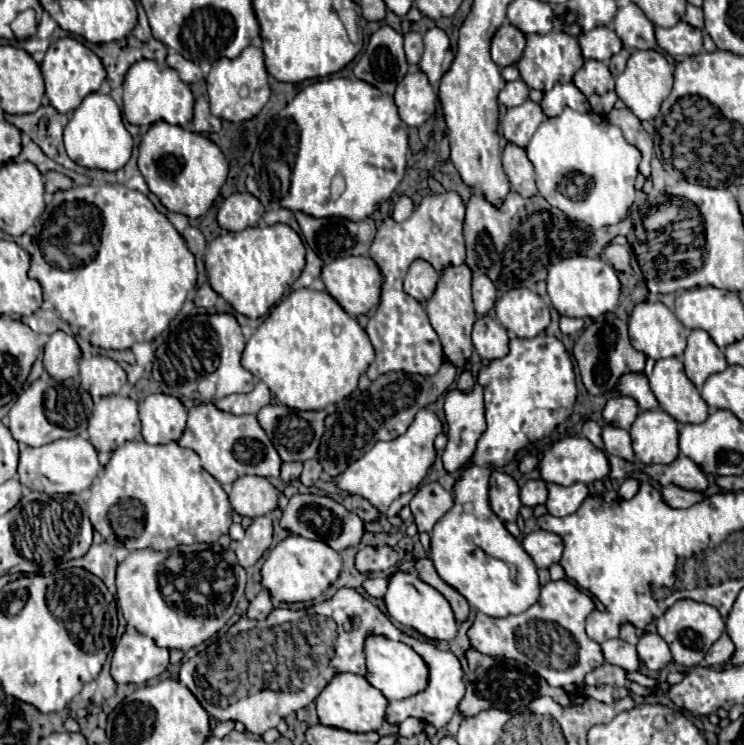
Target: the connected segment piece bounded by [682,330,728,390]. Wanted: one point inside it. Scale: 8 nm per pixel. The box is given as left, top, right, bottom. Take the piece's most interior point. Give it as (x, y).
(702, 358)

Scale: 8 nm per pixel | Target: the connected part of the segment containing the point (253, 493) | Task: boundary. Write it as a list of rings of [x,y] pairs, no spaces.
[[[244,476],[234,482],[230,492],[230,504],[240,516],[266,516],[278,504],[278,490],[266,478]]]

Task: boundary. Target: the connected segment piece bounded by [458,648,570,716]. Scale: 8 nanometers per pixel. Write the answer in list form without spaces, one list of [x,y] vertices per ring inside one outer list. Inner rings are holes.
[[[476,648],[466,650],[466,660],[468,660],[466,694],[458,704],[458,710],[464,716],[476,716],[478,712],[482,712],[486,708],[518,712],[518,710],[526,708],[534,698],[540,698],[540,696],[550,696],[562,706],[570,704],[570,698],[562,688],[548,686],[546,680],[542,680],[536,672],[532,672],[524,664],[518,664],[516,660],[510,660],[504,656],[486,656],[486,654],[478,652]]]

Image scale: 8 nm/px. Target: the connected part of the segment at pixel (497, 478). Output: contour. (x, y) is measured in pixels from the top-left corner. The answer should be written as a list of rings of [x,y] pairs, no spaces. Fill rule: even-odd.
[[[494,470],[490,476],[490,506],[504,522],[514,522],[520,508],[518,484],[512,476]]]

